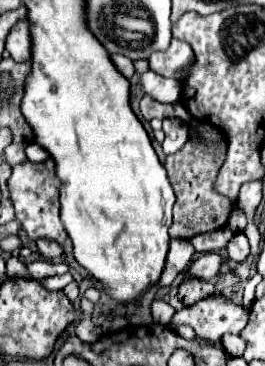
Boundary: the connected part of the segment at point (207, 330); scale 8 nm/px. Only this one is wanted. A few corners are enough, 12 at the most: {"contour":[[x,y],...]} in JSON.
{"contour":[[224,295],[182,307],[172,321],[186,321],[208,343],[240,335],[244,307]]}

